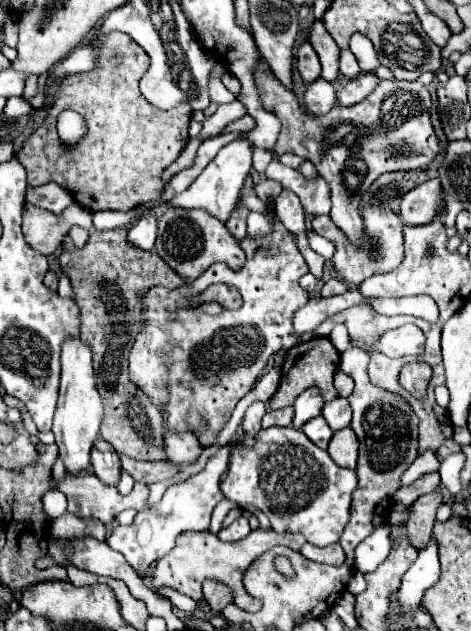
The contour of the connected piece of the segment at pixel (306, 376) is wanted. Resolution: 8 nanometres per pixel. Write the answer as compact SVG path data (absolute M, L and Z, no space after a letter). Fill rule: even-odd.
M313 337L311 341L291 347L281 365L281 385L277 393L271 397L269 407L271 409L289 407L297 399L297 395L301 395L301 391L305 391L307 387L317 387L321 391L323 401L333 401L337 397L337 391L333 387L333 375L339 369L339 361L341 361L341 355L327 337Z

